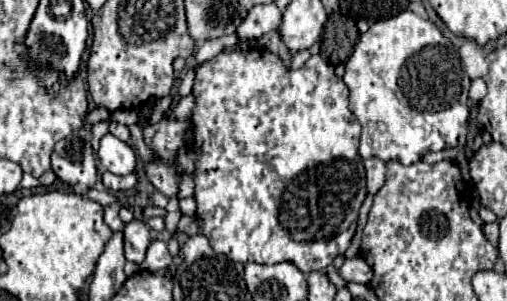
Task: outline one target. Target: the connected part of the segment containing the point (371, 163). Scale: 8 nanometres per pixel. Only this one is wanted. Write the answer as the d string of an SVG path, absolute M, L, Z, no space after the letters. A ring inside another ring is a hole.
M367 159L365 171L367 171L367 193L375 195L385 183L385 163L381 159Z

